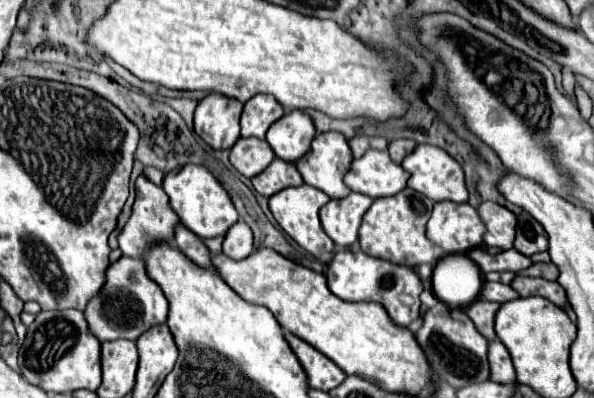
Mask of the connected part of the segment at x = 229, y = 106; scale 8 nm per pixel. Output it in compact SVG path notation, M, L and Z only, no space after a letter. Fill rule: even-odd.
M207 94L195 110L195 134L213 150L225 150L239 138L239 116L243 104L223 94Z

